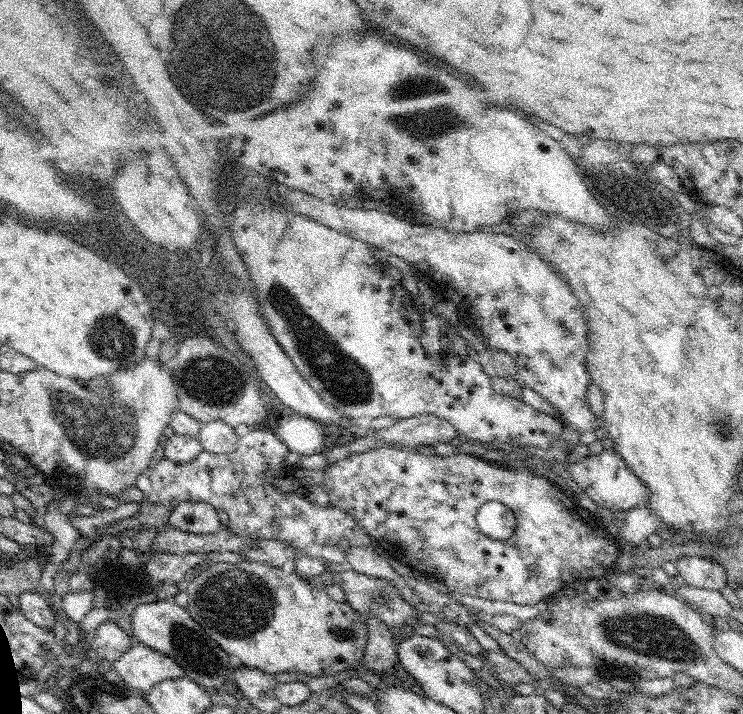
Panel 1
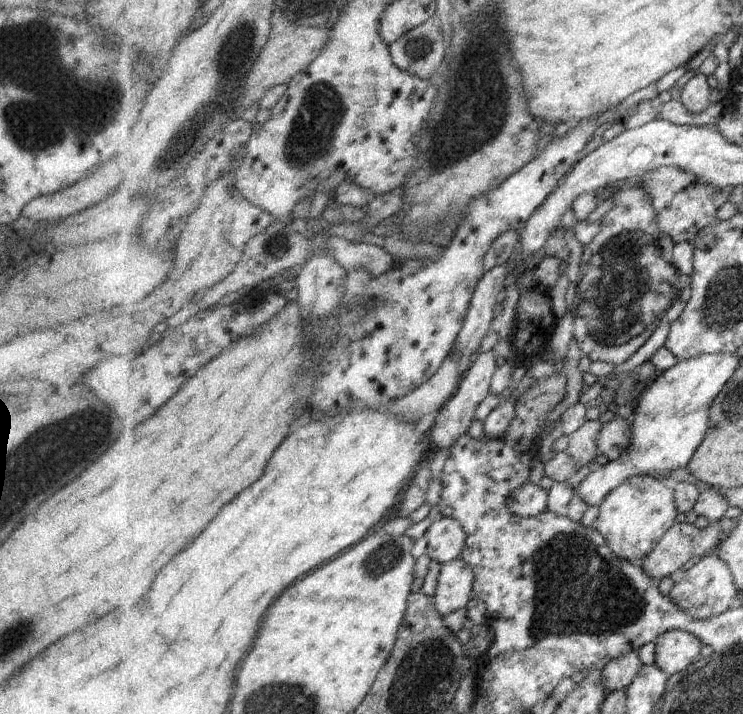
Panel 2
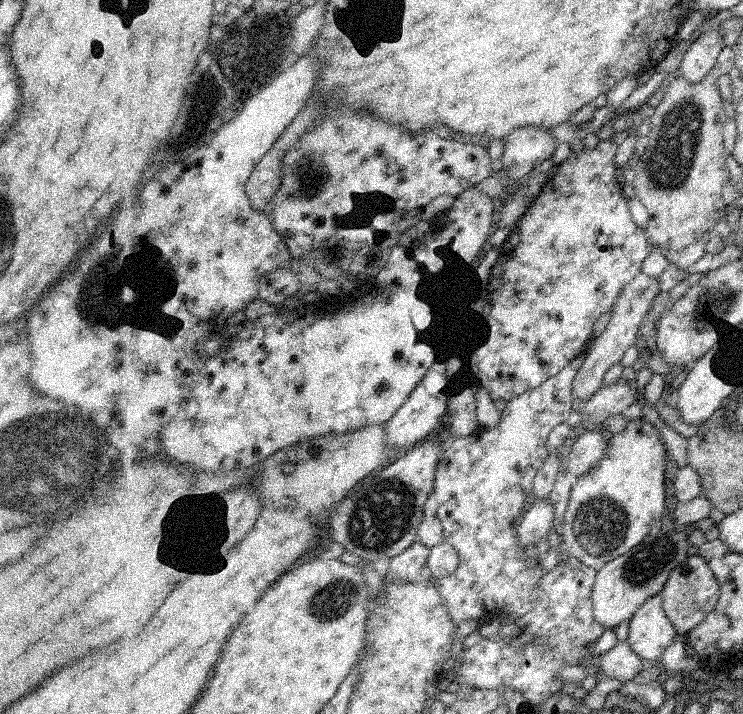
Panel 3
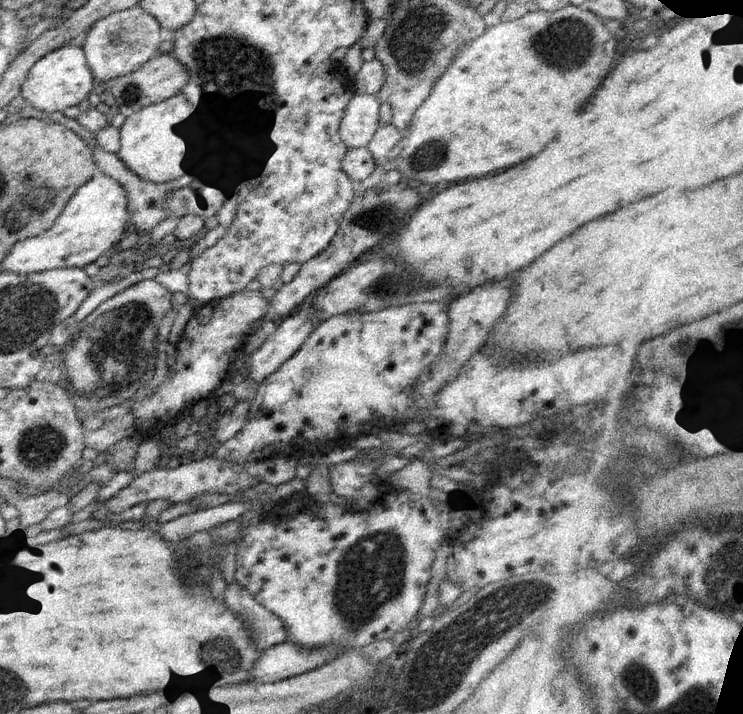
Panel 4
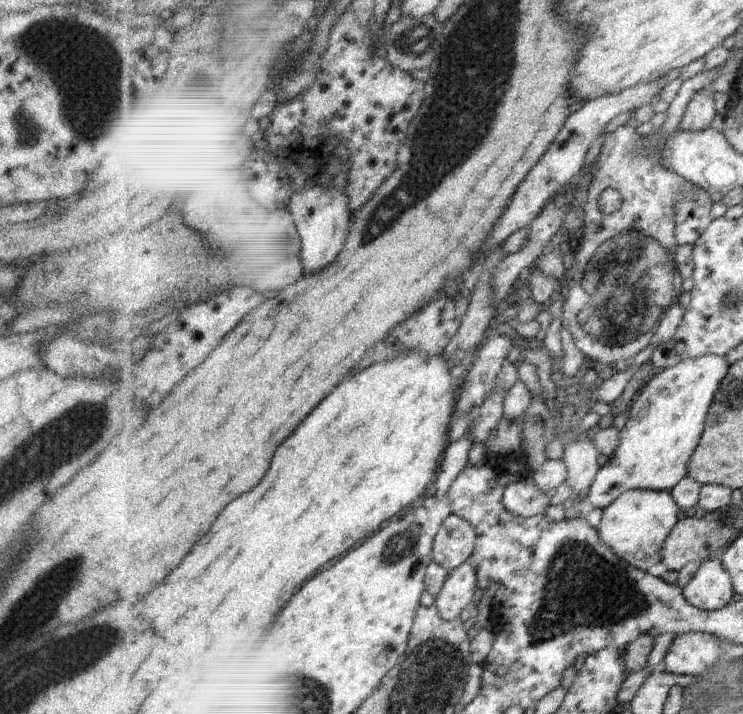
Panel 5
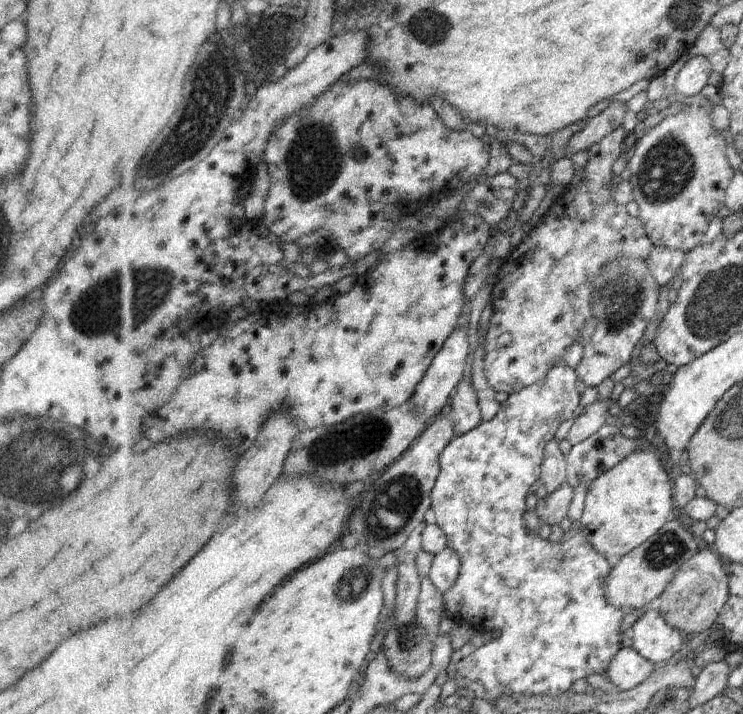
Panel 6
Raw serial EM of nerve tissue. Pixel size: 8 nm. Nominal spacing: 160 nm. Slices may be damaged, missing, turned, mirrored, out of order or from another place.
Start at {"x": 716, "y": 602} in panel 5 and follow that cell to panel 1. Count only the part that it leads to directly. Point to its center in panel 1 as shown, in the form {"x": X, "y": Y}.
{"x": 178, "y": 701}

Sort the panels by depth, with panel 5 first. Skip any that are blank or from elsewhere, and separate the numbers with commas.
5, 2, 4, 6, 3, 1

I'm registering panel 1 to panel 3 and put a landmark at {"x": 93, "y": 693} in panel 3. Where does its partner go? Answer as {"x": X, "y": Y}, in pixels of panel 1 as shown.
{"x": 1, "y": 127}

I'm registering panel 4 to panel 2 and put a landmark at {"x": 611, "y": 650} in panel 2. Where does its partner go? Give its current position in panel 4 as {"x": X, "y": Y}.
{"x": 221, "y": 10}

